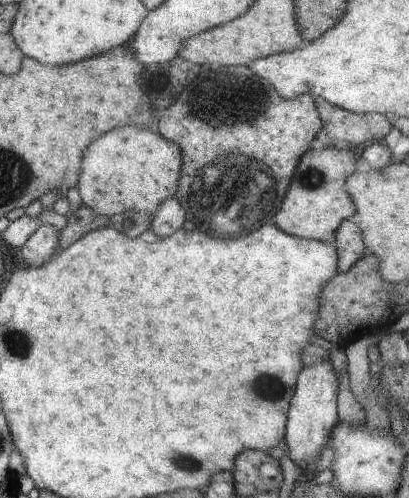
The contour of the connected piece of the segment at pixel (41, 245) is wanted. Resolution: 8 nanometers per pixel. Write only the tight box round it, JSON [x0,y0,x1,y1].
[22,224,59,268]

